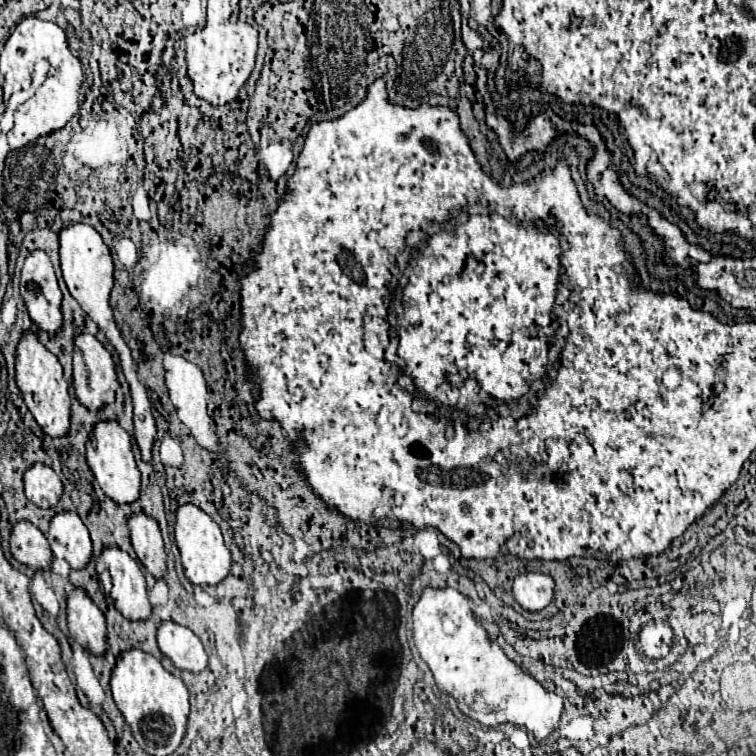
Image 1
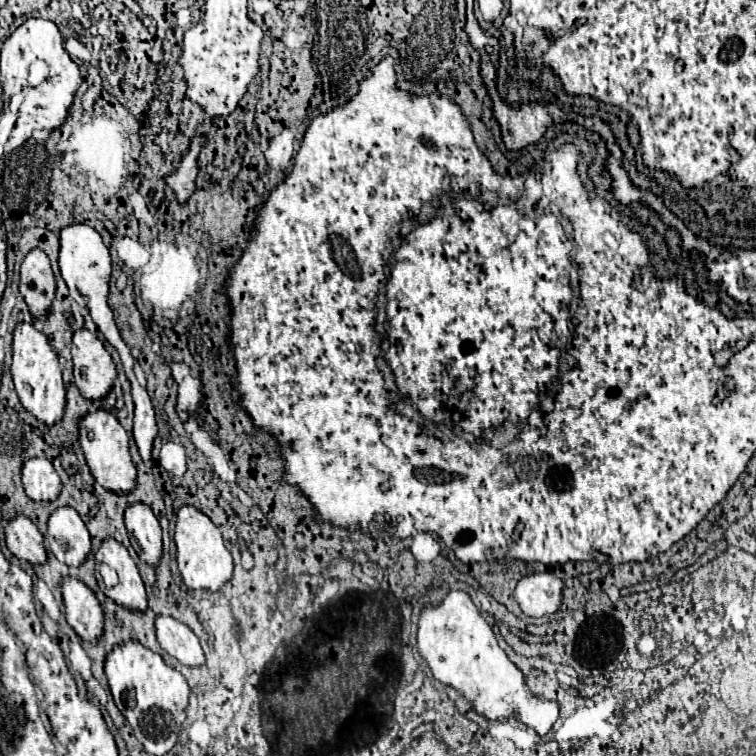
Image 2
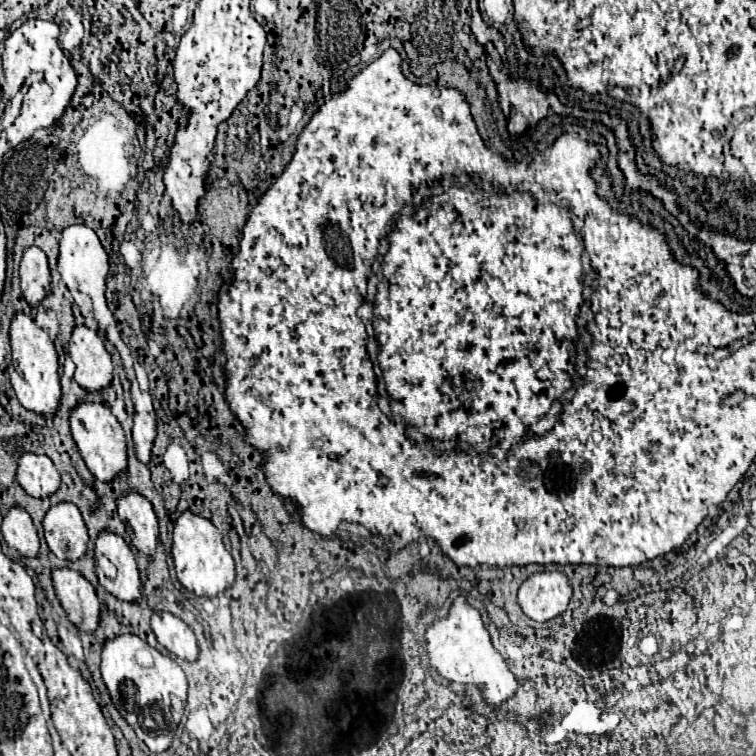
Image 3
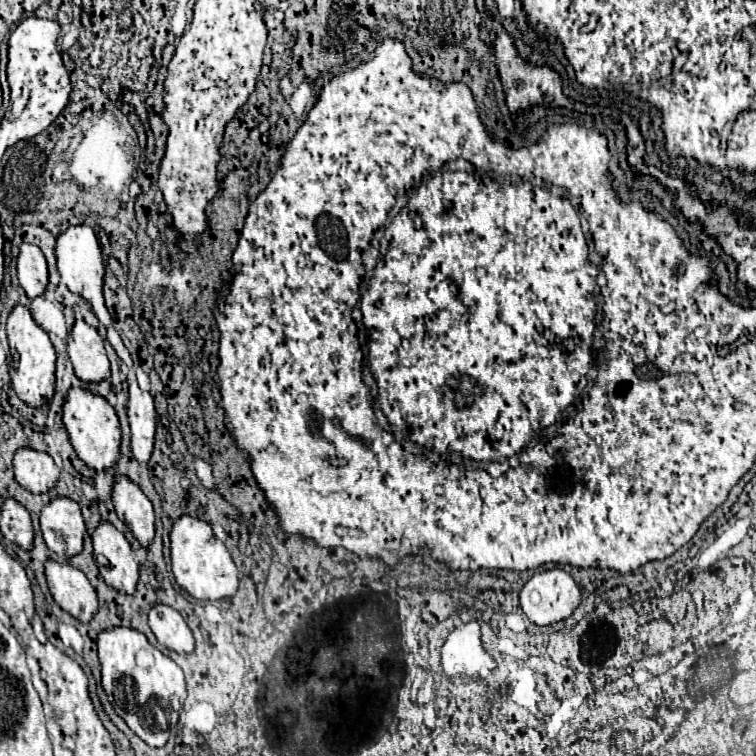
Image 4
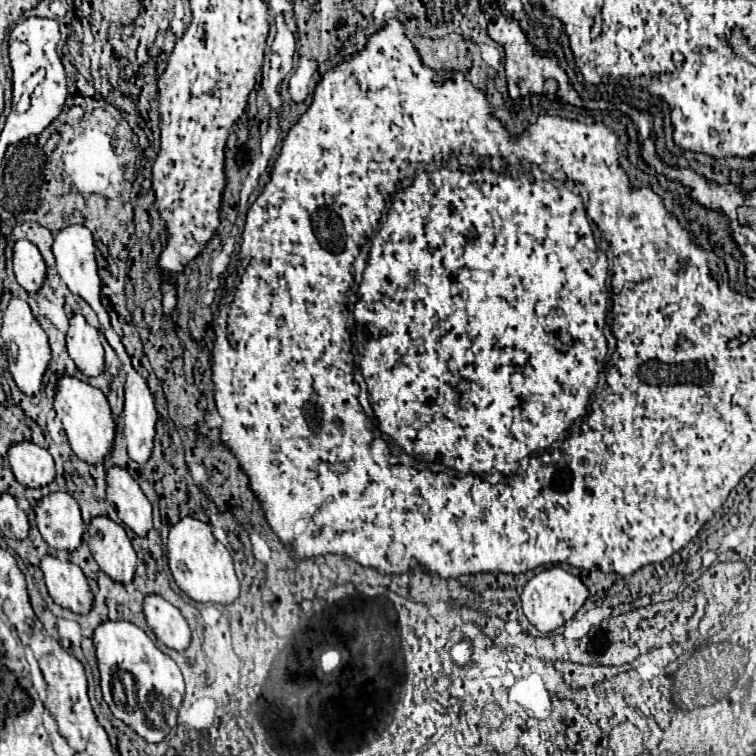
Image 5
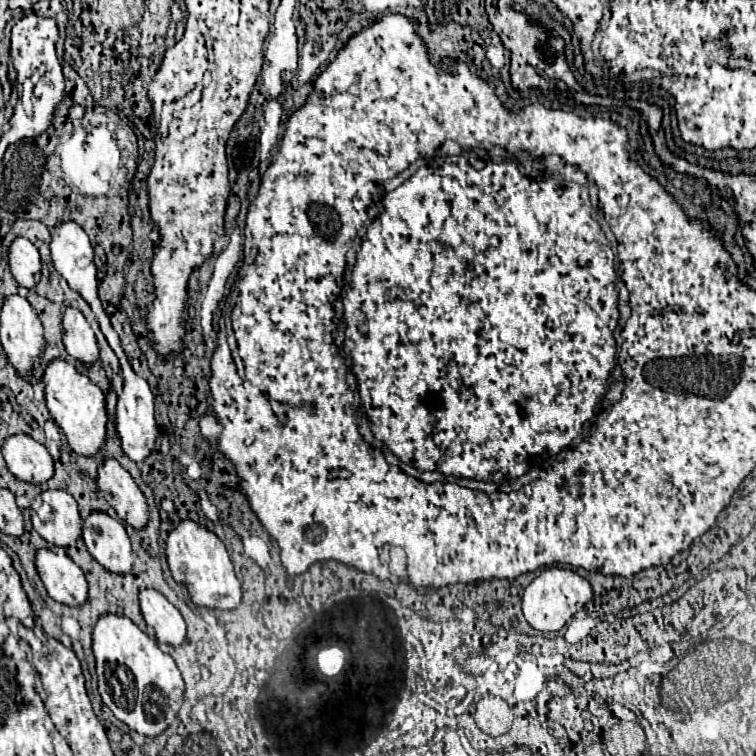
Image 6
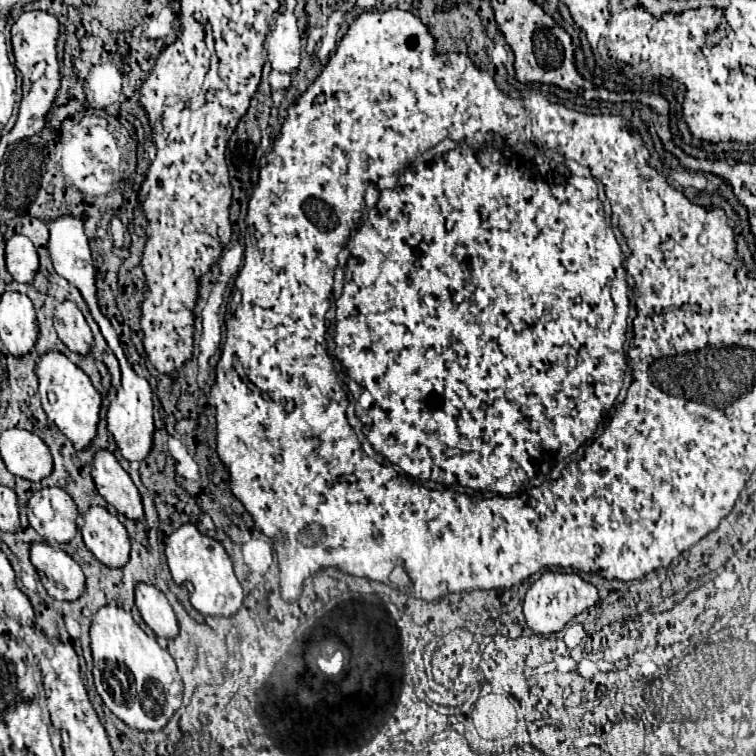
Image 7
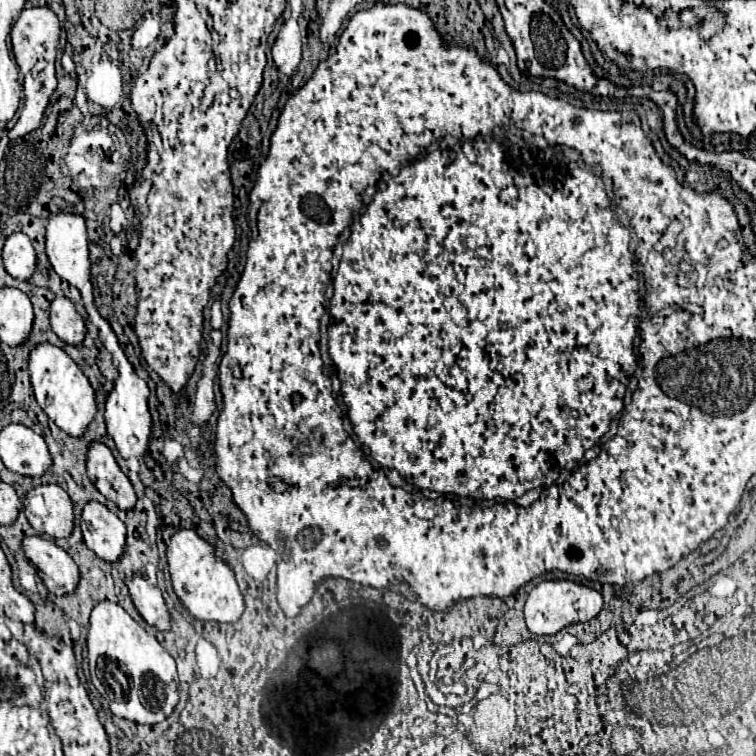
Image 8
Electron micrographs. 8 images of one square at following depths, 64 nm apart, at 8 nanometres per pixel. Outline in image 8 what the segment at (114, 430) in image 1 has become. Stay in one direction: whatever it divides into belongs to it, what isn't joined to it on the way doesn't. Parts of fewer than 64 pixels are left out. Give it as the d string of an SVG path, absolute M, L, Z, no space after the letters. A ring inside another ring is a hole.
M40 344L30 352L28 368L36 400L42 406L42 410L48 414L48 418L68 436L76 438L84 436L96 414L96 396L88 378L76 366L76 362L58 346Z

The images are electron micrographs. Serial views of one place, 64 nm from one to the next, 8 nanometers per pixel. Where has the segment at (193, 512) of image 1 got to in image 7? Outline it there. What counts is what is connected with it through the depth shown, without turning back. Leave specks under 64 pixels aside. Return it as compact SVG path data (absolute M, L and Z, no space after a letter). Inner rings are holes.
M190 522L182 524L170 534L166 542L166 560L172 572L172 580L178 586L182 584L190 590L190 602L198 612L208 616L234 616L240 610L244 598L242 586L236 580L230 556L218 540L202 534Z

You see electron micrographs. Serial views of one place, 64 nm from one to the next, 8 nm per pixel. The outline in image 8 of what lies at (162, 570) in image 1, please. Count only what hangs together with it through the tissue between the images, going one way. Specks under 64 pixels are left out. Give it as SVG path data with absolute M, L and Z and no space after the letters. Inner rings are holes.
M94 442L88 450L88 476L100 494L114 502L122 510L132 510L136 506L136 492L128 476L120 470L108 446Z

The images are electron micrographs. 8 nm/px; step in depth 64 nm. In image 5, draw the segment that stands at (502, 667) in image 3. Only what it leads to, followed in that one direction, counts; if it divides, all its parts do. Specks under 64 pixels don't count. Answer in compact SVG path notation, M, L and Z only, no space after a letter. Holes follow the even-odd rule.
M458 640L450 648L450 658L458 668L472 666L472 642L470 640Z

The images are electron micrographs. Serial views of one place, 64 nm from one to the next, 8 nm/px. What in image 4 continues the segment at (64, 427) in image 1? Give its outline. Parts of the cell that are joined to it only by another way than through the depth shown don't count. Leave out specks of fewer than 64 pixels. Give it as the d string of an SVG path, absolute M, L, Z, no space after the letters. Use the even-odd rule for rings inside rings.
M20 304L14 306L12 314L8 316L6 332L8 332L10 352L12 352L10 378L12 378L12 388L16 396L32 408L46 406L54 396L54 370L56 370L56 352L48 334L32 320L28 308Z

